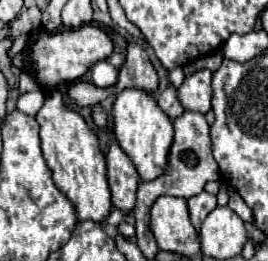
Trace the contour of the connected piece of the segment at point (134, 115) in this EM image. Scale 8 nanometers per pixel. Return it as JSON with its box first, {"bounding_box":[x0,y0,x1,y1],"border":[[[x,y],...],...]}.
{"bounding_box":[113,88,173,180],"border":[[[125,88],[117,94],[113,104],[113,134],[117,144],[135,164],[141,180],[153,180],[165,172],[169,146],[173,142],[173,126],[169,116],[157,106],[151,92],[141,88]]]}

